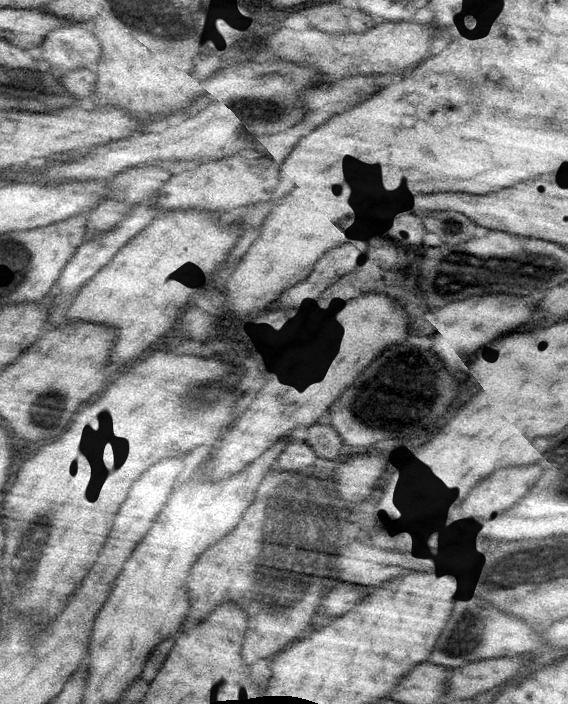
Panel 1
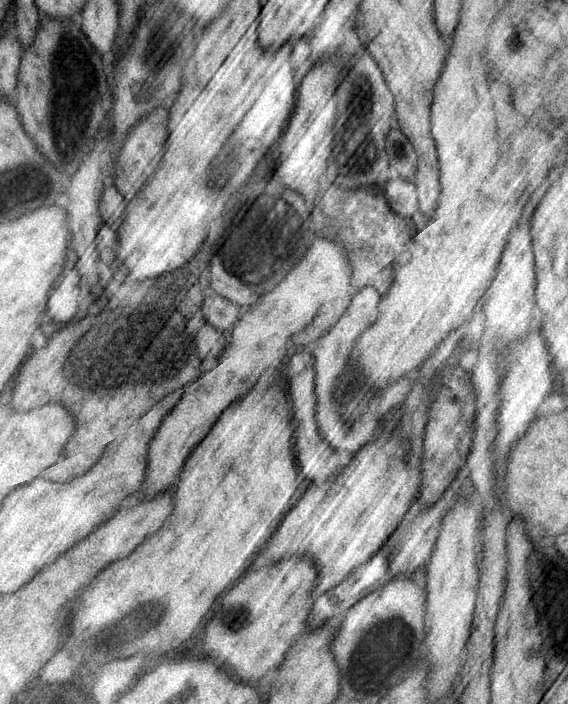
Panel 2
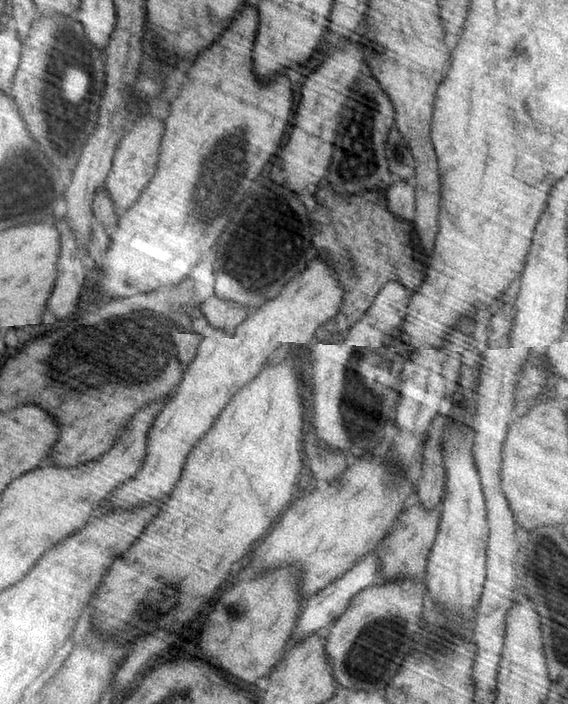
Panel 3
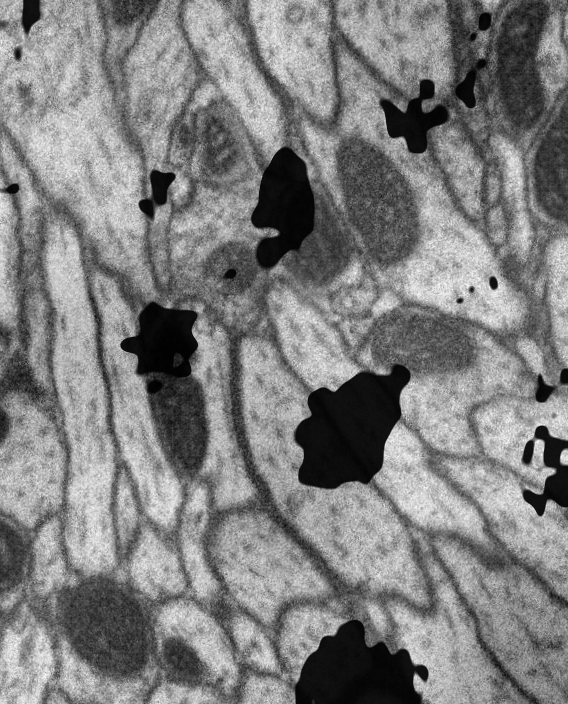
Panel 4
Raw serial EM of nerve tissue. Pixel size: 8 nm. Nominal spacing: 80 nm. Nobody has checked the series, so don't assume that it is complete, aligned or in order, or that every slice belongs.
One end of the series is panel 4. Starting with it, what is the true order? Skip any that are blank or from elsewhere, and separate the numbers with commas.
4, 3, 2, 1

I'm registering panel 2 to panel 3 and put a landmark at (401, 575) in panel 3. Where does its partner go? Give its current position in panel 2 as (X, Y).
(401, 584)

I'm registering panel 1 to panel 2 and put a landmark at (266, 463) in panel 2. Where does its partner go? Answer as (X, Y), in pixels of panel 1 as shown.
(192, 371)

